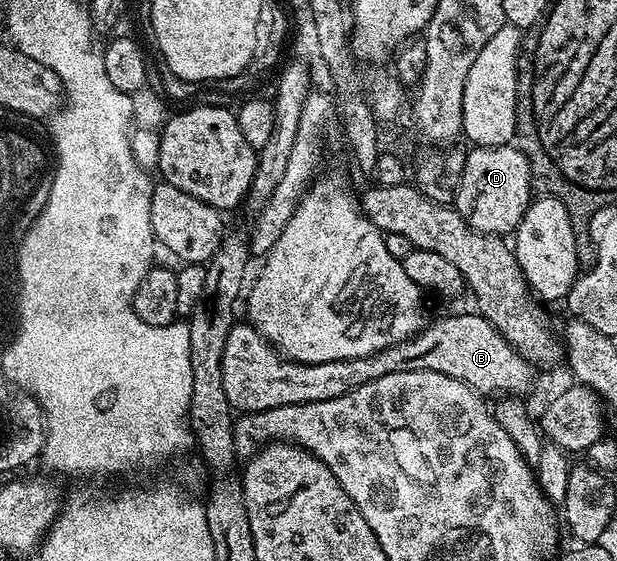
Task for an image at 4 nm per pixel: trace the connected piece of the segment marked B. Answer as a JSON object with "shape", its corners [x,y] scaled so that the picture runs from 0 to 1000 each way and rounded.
{"shape":[[[773,556],[763,560],[729,560],[724,567],[710,567],[705,574],[692,572],[677,594],[653,610],[635,613],[608,631],[598,631],[588,638],[571,642],[532,642],[525,649],[493,649],[491,645],[472,645],[459,638],[449,624],[439,617],[438,608],[404,572],[381,572],[373,588],[370,613],[363,613],[363,635],[360,636],[360,676],[363,677],[363,706],[370,706],[370,720],[374,731],[392,738],[413,738],[455,724],[473,720],[506,720],[519,713],[545,713],[545,706],[558,706],[603,677],[616,677],[616,670],[629,670],[635,663],[655,663],[656,660],[692,660],[694,663],[713,663],[720,670],[733,670],[752,684],[759,684],[767,695],[773,695],[783,706],[851,706],[865,681],[867,654],[791,570]]]}

